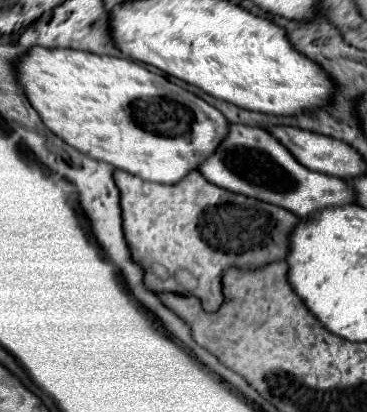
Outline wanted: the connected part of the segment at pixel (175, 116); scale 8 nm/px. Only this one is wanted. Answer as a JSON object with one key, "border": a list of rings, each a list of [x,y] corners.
{"border":[[[35,46],[33,50],[29,50],[29,54],[25,54],[19,62],[17,62],[17,78],[21,78],[21,86],[25,86],[25,96],[29,98],[31,106],[39,112],[43,124],[53,132],[57,134],[63,142],[67,142],[69,146],[77,148],[79,152],[95,158],[95,160],[101,160],[101,162],[107,162],[115,168],[121,168],[133,176],[139,176],[143,180],[149,180],[149,182],[159,182],[159,184],[175,184],[179,182],[187,172],[195,170],[209,154],[213,154],[213,150],[219,146],[219,142],[225,138],[225,130],[227,130],[227,120],[225,116],[209,106],[205,100],[201,100],[199,96],[191,94],[189,90],[169,82],[165,76],[159,76],[159,74],[153,74],[149,72],[145,66],[133,62],[133,60],[127,60],[127,58],[109,58],[105,54],[85,54],[83,50],[49,50],[45,46]]]}

